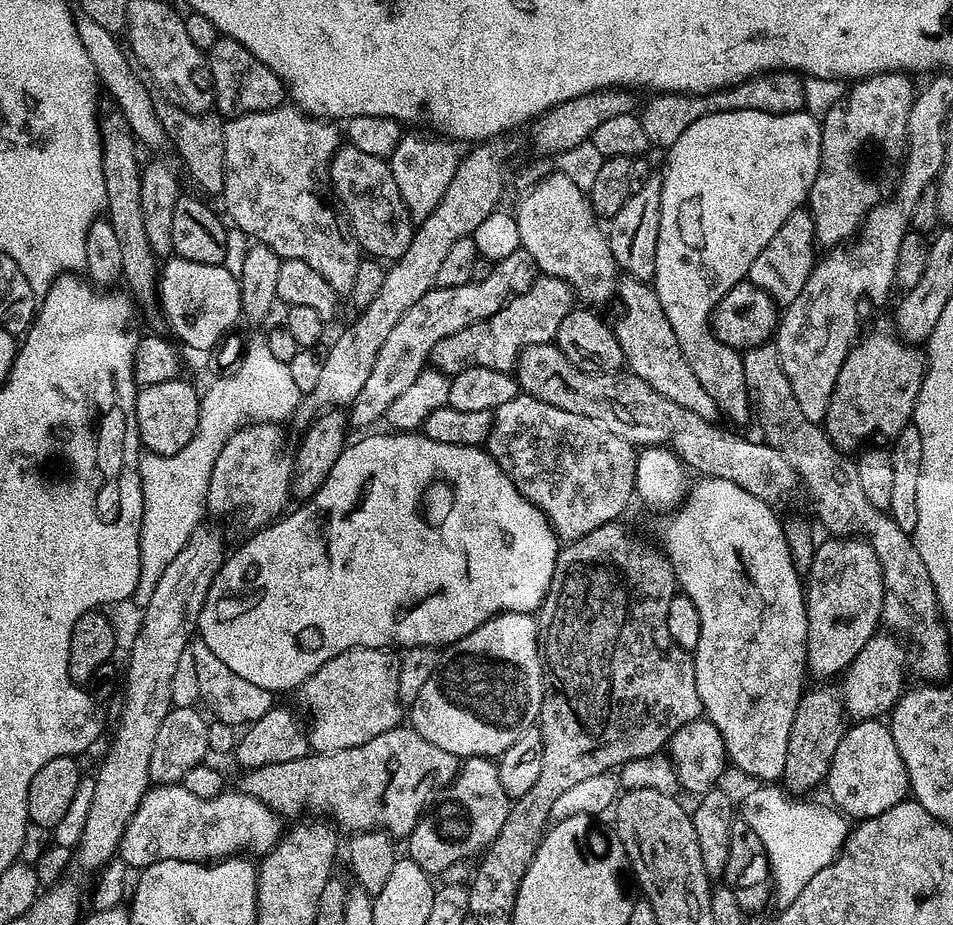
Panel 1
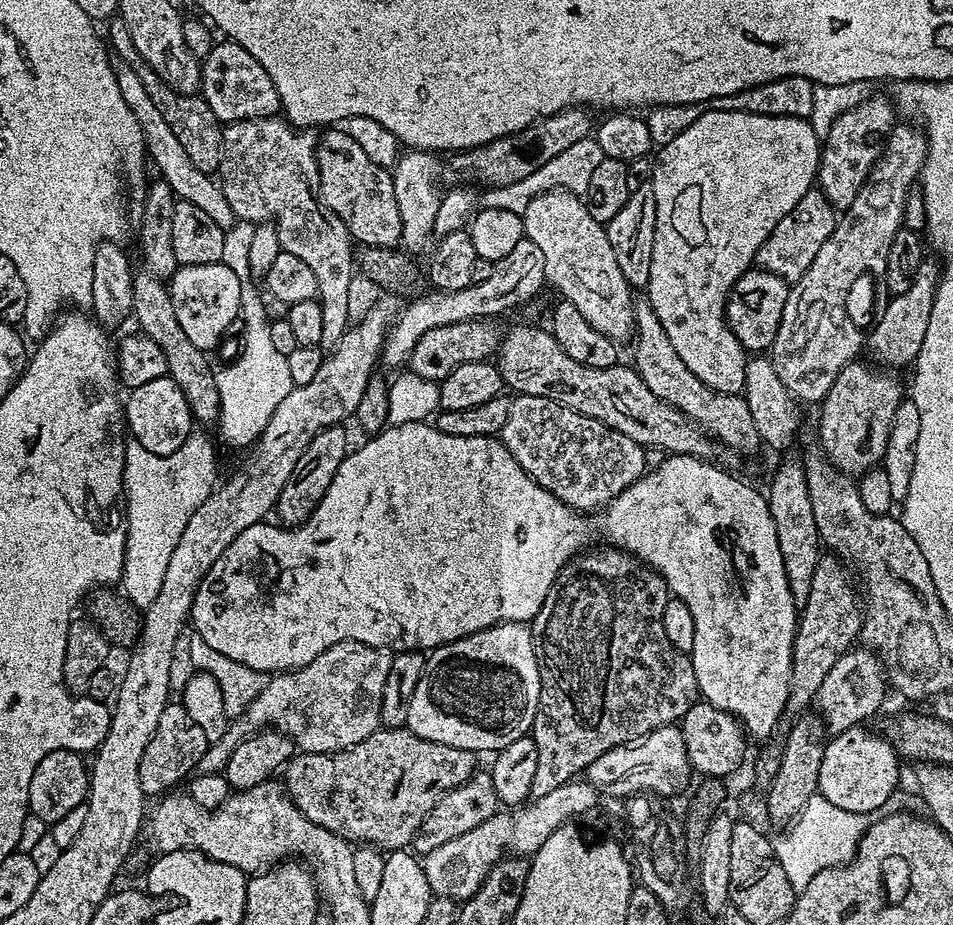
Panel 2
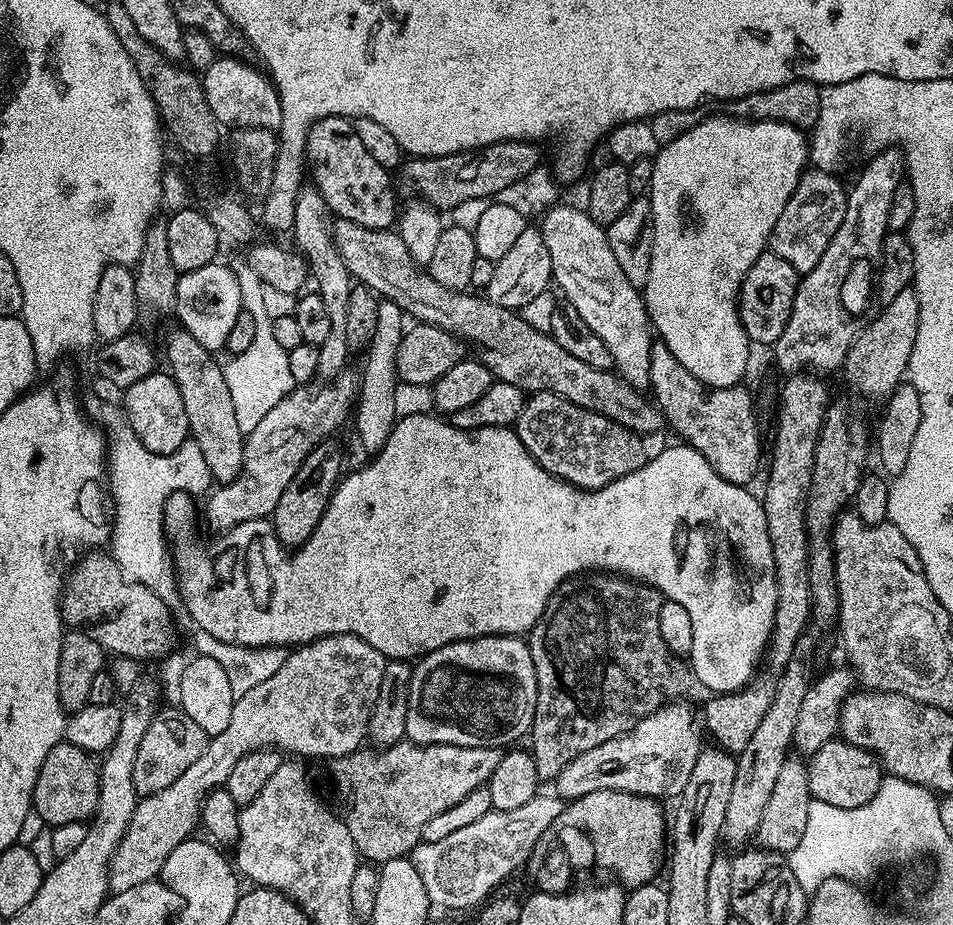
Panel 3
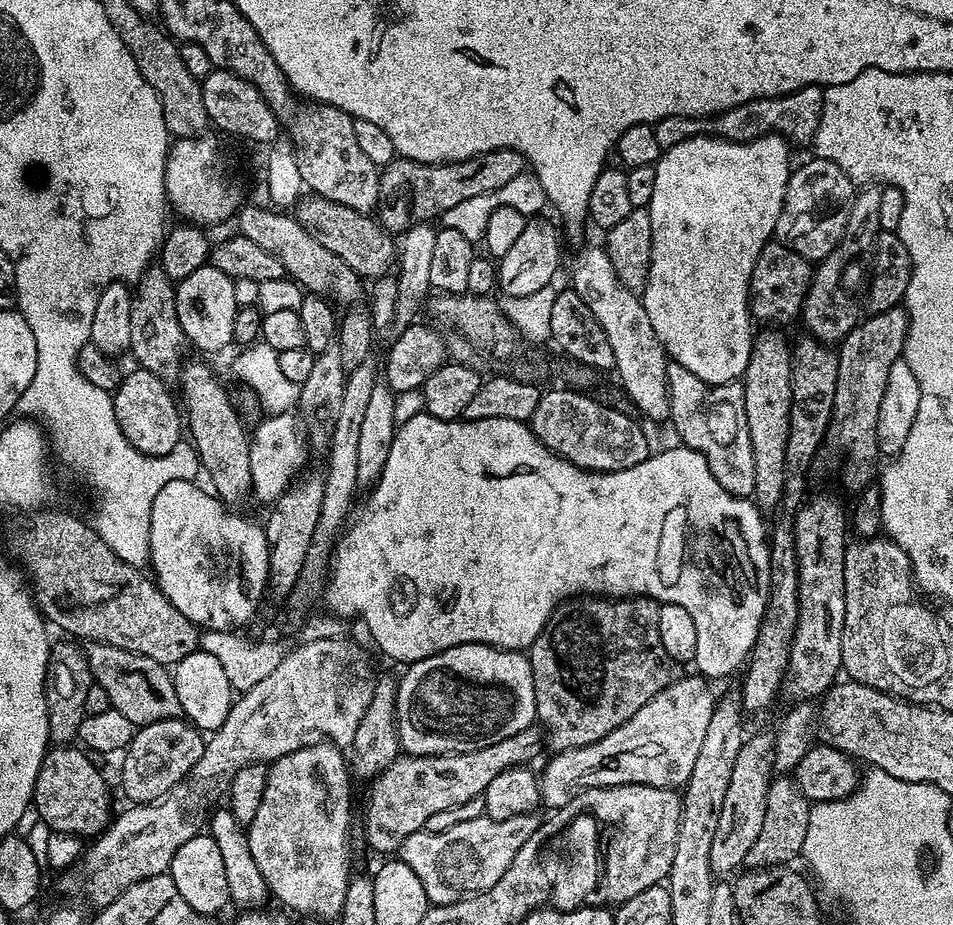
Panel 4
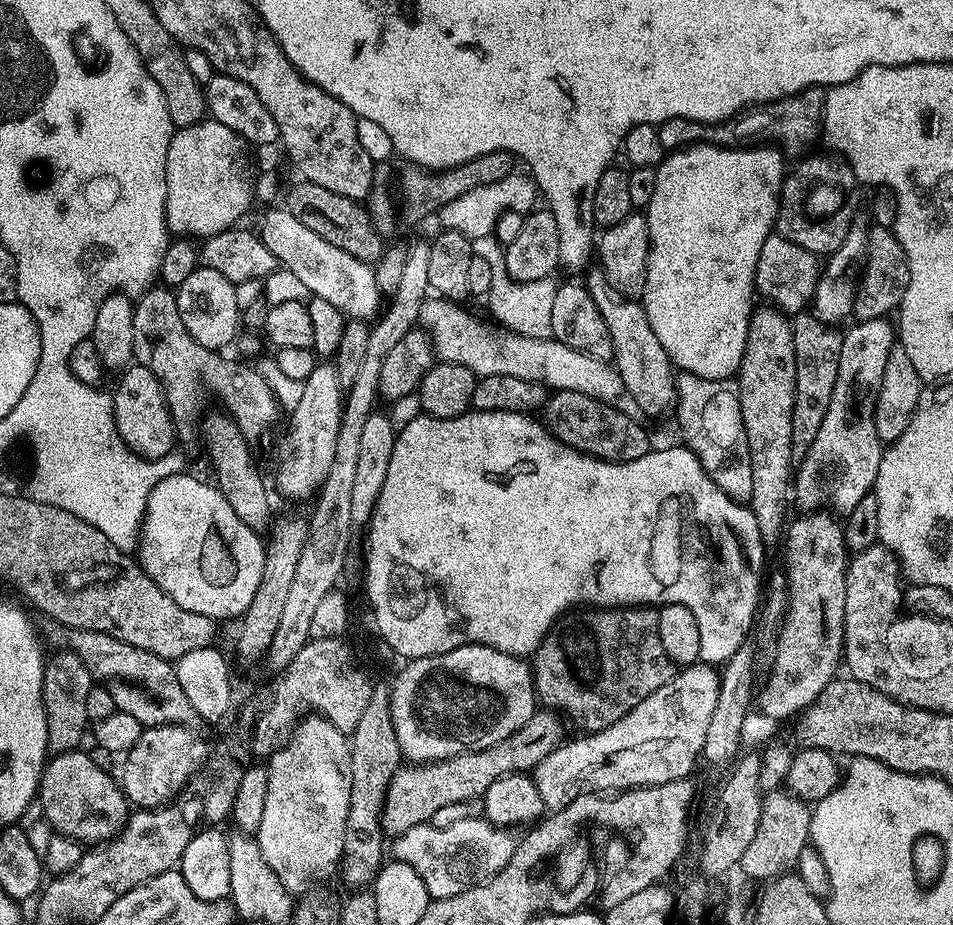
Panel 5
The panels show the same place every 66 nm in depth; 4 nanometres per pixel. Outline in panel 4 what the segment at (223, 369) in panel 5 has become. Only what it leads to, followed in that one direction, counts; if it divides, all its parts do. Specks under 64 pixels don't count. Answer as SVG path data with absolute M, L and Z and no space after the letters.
M152 266L140 277L138 287L130 310L130 356L136 359L139 367L150 370L165 382L179 381L184 344L186 348L186 329L178 318L176 284L160 266Z

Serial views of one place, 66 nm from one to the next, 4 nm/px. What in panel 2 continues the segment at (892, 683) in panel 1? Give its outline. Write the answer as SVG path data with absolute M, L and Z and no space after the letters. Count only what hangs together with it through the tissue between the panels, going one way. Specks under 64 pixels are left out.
M852 648L849 649L847 654L840 656L833 669L822 680L814 706L815 709L818 708L816 710L824 717L825 729L831 735L836 735L845 732L846 729L855 728L865 723L864 720L872 717L881 708L886 698L886 690L888 691L887 673L879 656L865 648Z

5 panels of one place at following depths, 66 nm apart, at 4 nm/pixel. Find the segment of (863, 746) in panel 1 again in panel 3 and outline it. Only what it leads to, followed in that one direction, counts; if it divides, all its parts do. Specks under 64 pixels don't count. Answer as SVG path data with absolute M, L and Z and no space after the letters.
M842 738L828 740L807 761L810 794L813 801L839 808L862 806L878 794L882 779L882 765L873 752L847 744Z

